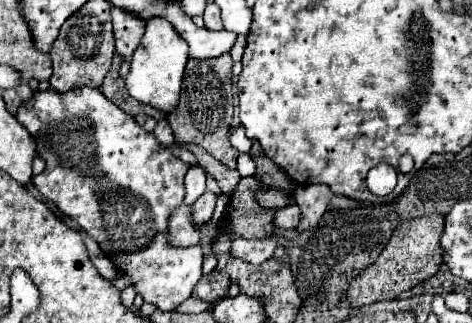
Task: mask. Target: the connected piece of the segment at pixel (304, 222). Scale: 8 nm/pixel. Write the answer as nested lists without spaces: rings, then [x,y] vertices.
[[[310,184],[310,186],[298,186],[296,188],[296,204],[302,210],[300,222],[296,226],[296,232],[306,232],[310,228],[314,228],[322,214],[326,212],[330,198],[332,198],[332,190],[328,190],[328,186],[322,184]]]

